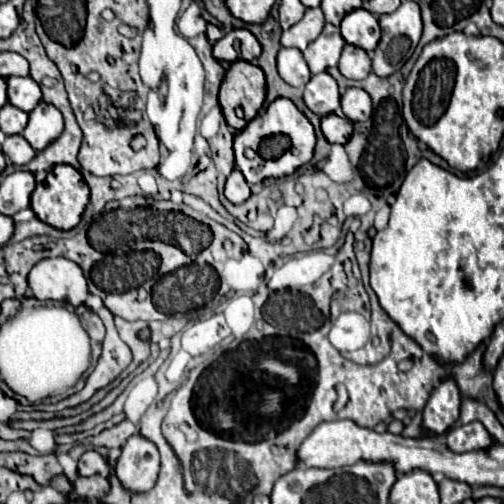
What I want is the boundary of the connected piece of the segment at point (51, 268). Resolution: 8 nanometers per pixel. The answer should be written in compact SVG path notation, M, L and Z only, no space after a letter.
M44 258L28 274L28 286L38 300L60 300L80 306L88 298L88 282L78 264L68 258Z

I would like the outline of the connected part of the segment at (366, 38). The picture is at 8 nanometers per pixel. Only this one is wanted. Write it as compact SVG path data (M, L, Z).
M358 8L344 16L342 24L342 38L358 48L364 48L366 52L372 52L380 40L380 26L374 14L370 14L364 8Z

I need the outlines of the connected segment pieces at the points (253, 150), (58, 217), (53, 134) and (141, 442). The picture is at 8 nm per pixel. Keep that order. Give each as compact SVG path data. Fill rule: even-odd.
M278 98L262 114L258 114L242 132L236 134L236 168L244 174L248 184L258 184L266 178L288 176L296 168L312 160L314 144L316 136L308 118L294 104L290 104L290 100Z
M58 164L48 172L46 180L36 186L36 190L32 194L32 210L36 212L36 216L42 222L46 222L58 230L70 230L80 222L82 212L88 206L88 200L90 200L90 190L86 188L82 174L68 164Z
M40 102L38 108L34 108L30 112L28 124L22 132L22 136L30 142L30 146L34 150L44 150L50 142L54 142L64 130L64 118L60 114L58 108L54 108L52 104Z
M140 434L128 438L114 466L114 472L122 488L132 494L150 490L156 484L158 470L160 470L158 448Z

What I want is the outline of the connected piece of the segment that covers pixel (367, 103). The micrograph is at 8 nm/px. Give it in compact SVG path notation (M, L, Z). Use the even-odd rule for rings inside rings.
M348 88L340 98L340 106L344 116L350 118L352 122L364 122L372 116L372 100L368 92L360 88Z

